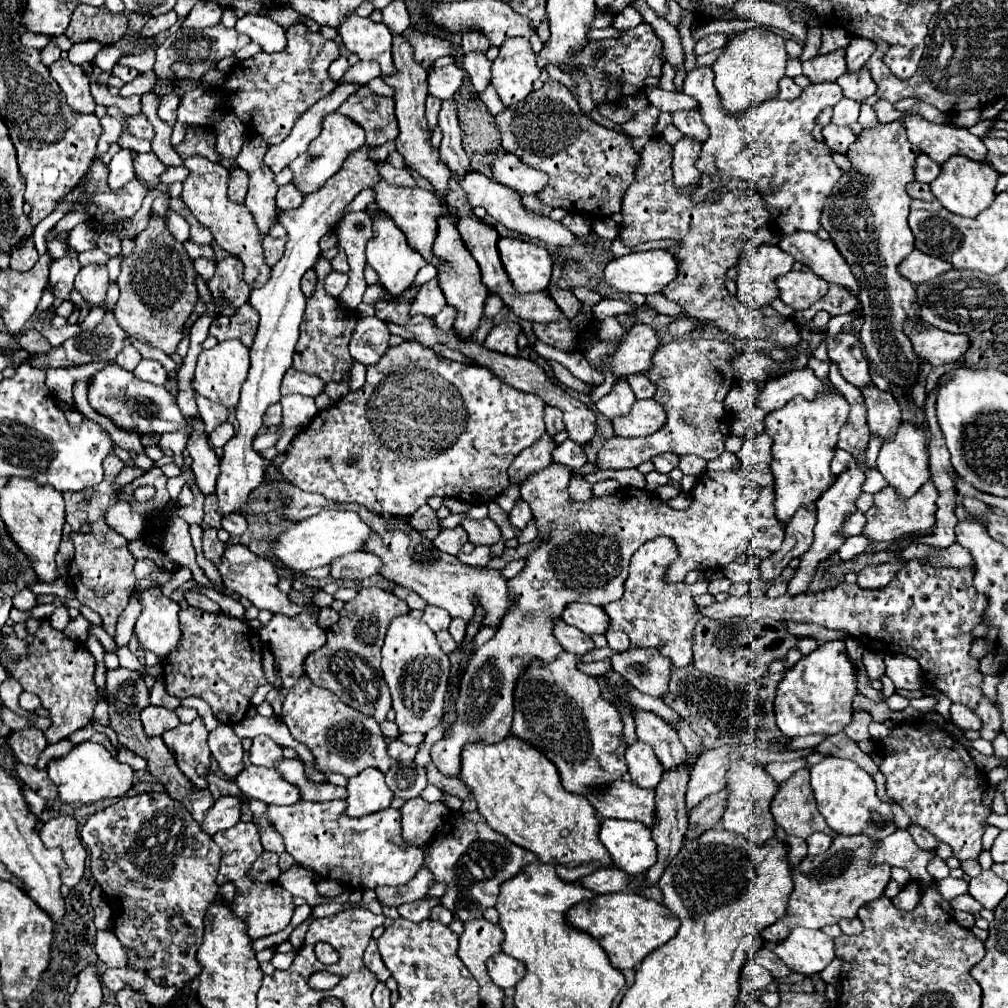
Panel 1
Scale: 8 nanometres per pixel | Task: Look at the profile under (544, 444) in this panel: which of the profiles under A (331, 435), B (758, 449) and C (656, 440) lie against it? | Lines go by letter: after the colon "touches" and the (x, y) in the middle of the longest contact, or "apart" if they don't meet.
A: touches (519, 453)
B: touches (535, 471)
C: apart

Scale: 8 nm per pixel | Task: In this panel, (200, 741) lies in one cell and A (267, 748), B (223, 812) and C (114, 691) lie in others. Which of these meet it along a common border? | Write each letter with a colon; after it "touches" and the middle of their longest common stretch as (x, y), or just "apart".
A: apart
B: apart
C: touches (179, 767)

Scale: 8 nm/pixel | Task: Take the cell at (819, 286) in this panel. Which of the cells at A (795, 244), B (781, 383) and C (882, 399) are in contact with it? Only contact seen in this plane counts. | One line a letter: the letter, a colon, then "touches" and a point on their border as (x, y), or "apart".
A: touches (818, 275)
B: apart
C: apart

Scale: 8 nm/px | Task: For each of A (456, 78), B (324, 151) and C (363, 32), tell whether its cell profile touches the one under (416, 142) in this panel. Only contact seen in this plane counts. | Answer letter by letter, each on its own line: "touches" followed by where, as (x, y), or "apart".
A: touches (427, 83)
B: apart
C: touches (392, 58)

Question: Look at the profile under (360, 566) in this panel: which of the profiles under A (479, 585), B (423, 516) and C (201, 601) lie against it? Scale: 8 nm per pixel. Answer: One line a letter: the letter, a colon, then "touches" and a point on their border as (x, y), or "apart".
A: touches (375, 555)
B: apart
C: apart

